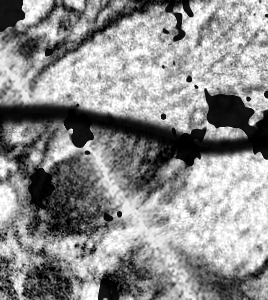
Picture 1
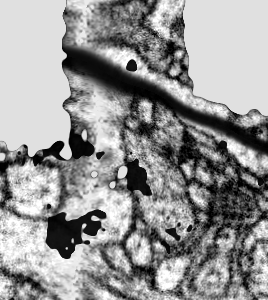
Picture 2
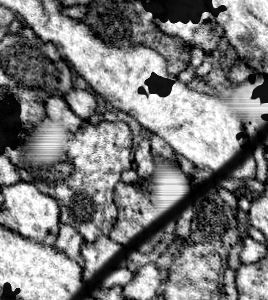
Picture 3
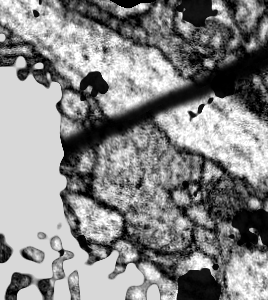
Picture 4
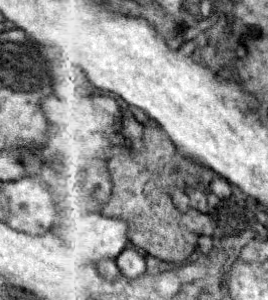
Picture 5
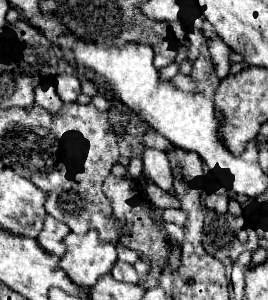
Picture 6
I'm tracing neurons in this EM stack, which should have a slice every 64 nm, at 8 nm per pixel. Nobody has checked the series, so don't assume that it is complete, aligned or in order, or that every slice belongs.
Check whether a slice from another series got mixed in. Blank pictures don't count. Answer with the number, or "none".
1

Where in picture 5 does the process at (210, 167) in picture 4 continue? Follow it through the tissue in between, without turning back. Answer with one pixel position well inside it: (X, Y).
(219, 187)

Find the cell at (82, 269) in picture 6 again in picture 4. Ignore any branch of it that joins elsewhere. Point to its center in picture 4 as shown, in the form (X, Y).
(100, 225)

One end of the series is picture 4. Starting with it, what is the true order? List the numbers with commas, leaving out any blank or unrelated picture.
4, 5, 2, 3, 6

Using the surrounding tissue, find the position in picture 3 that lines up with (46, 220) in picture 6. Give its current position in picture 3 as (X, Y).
(57, 233)

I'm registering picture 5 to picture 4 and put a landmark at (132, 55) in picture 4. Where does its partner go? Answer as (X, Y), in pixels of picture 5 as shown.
(123, 26)

